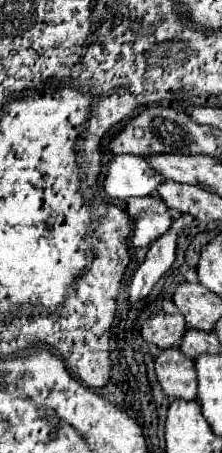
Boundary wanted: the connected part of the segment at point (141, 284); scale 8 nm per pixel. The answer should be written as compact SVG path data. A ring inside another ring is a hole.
M183 216L173 220L173 228L165 232L165 236L159 236L147 250L143 264L137 268L131 280L131 292L129 300L141 300L145 298L151 288L157 284L157 280L171 268L175 262L175 244L177 244L177 234L183 228Z

